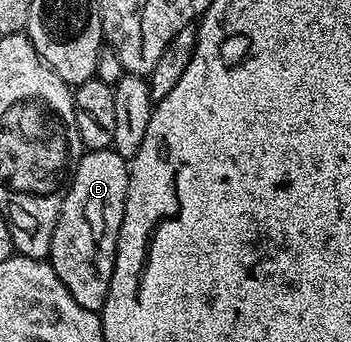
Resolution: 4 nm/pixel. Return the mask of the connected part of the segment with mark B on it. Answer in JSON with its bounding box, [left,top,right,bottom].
[47,149,129,313]

